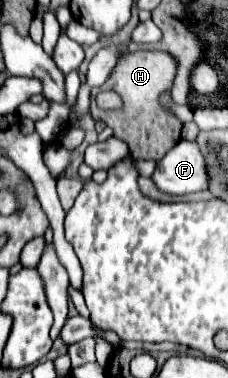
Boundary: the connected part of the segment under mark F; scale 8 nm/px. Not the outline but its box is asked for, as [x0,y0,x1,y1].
[152,140,210,194]

